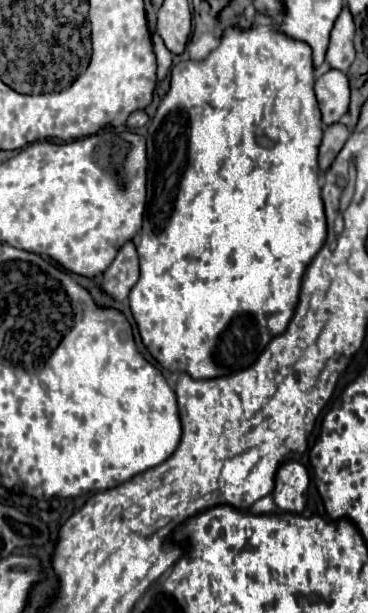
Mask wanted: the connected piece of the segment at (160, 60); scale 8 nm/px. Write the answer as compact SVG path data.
M157 33L152 35L152 43L157 60L157 78L158 82L161 82L171 70L173 54L166 48L163 40Z

